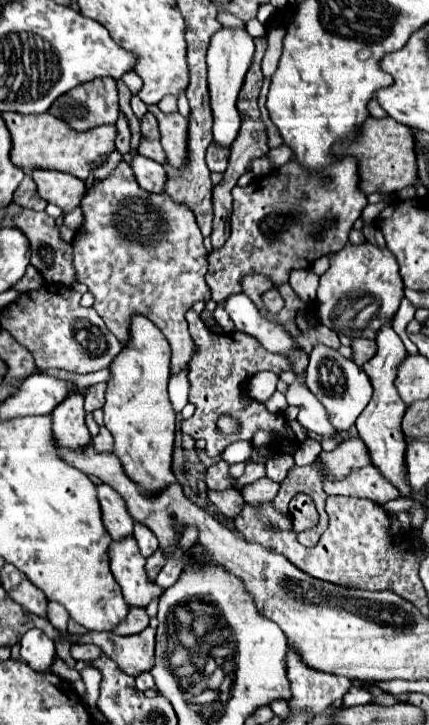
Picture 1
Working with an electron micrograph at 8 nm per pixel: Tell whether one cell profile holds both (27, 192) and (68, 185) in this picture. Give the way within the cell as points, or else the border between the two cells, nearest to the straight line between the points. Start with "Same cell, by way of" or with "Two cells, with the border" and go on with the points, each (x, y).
Two cells, with the border (30, 173), (30, 175), (33, 177), (34, 183), (37, 185), (38, 193), (48, 203)

